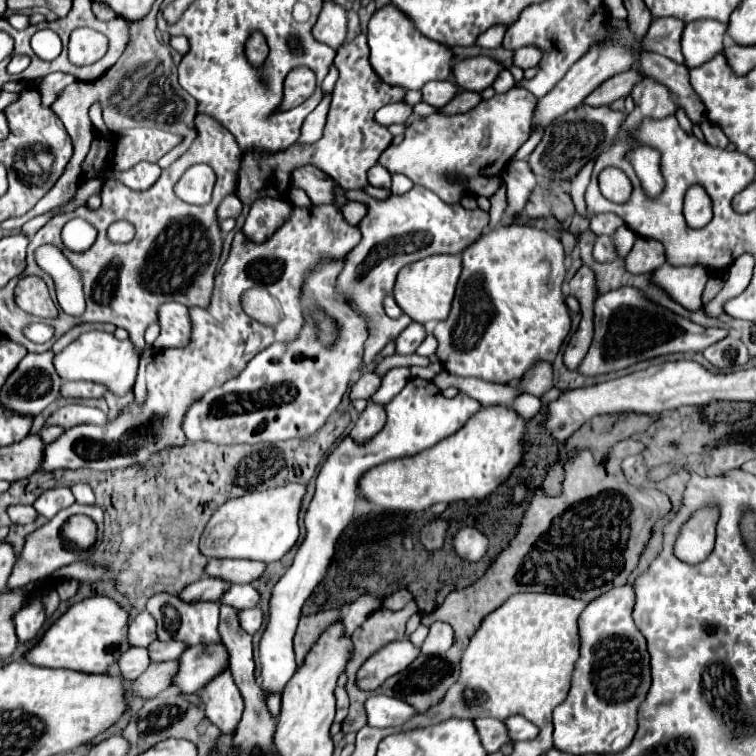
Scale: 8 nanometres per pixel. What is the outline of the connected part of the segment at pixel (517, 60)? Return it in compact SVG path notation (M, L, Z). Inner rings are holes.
M521 47L515 49L513 53L513 65L517 65L519 69L531 69L541 60L541 51L537 47Z

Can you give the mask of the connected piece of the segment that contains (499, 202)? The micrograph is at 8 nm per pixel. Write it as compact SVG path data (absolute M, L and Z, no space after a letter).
M501 179L501 185L499 185L499 189L495 191L495 195L491 195L491 221L489 221L489 229L495 229L497 225L499 225L499 221L501 221L501 217L503 217L503 213L505 213L505 209L507 209L507 187L505 187L505 183L503 183L503 179Z

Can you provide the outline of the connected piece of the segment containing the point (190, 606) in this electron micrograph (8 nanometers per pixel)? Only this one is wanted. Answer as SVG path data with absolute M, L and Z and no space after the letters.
M161 593L155 595L149 603L147 603L147 611L155 617L157 621L157 639L159 641L169 641L169 639L177 639L181 643L185 643L187 647L193 645L211 645L211 643L221 643L221 635L219 635L219 611L217 611L217 603L183 603L179 601L177 595L169 595L169 593Z

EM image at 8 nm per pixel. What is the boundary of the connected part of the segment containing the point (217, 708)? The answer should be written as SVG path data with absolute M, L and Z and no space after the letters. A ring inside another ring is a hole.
M229 667L199 689L199 699L207 719L221 729L221 733L235 731L243 715L241 693L231 677Z

